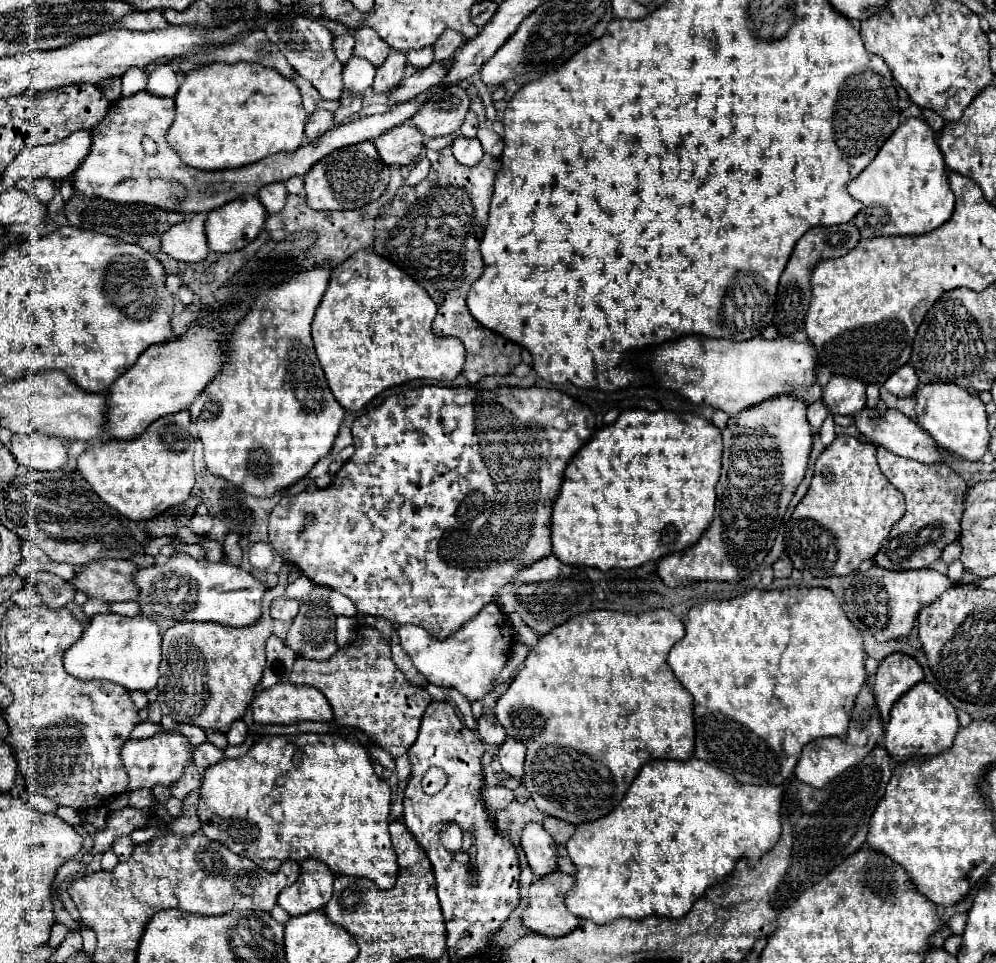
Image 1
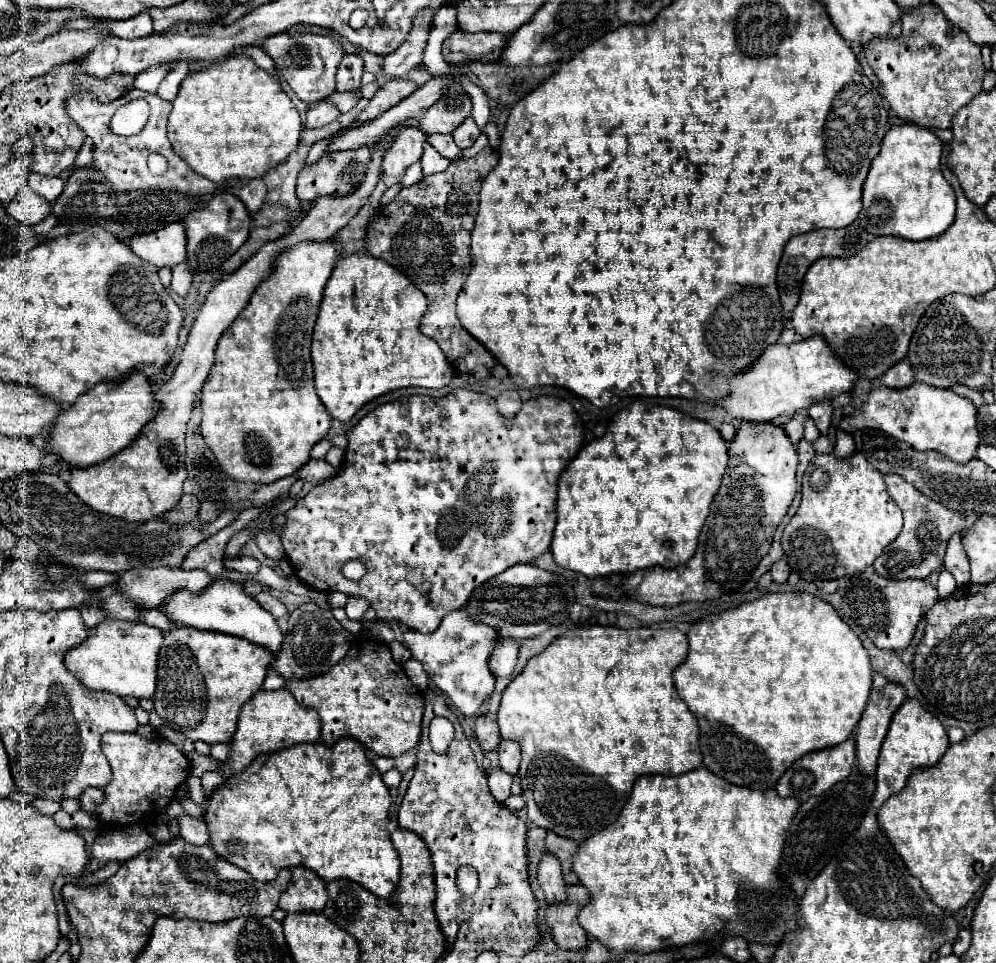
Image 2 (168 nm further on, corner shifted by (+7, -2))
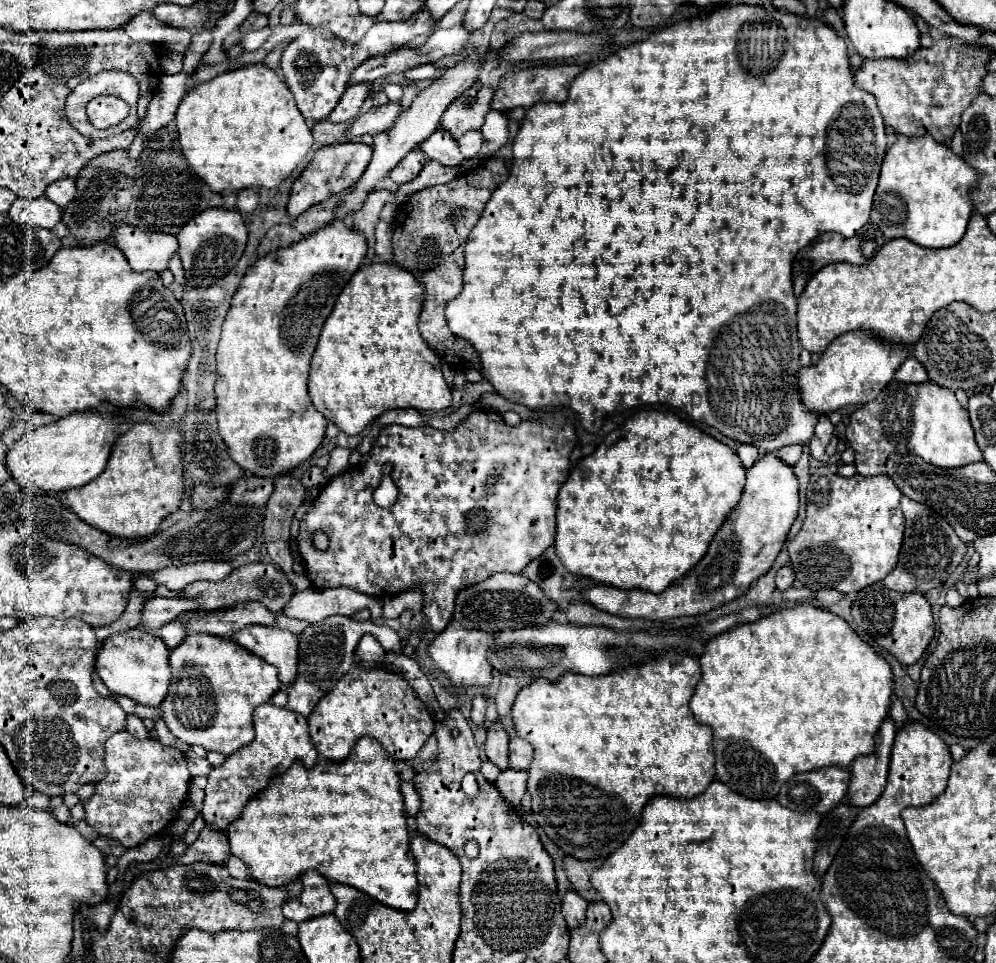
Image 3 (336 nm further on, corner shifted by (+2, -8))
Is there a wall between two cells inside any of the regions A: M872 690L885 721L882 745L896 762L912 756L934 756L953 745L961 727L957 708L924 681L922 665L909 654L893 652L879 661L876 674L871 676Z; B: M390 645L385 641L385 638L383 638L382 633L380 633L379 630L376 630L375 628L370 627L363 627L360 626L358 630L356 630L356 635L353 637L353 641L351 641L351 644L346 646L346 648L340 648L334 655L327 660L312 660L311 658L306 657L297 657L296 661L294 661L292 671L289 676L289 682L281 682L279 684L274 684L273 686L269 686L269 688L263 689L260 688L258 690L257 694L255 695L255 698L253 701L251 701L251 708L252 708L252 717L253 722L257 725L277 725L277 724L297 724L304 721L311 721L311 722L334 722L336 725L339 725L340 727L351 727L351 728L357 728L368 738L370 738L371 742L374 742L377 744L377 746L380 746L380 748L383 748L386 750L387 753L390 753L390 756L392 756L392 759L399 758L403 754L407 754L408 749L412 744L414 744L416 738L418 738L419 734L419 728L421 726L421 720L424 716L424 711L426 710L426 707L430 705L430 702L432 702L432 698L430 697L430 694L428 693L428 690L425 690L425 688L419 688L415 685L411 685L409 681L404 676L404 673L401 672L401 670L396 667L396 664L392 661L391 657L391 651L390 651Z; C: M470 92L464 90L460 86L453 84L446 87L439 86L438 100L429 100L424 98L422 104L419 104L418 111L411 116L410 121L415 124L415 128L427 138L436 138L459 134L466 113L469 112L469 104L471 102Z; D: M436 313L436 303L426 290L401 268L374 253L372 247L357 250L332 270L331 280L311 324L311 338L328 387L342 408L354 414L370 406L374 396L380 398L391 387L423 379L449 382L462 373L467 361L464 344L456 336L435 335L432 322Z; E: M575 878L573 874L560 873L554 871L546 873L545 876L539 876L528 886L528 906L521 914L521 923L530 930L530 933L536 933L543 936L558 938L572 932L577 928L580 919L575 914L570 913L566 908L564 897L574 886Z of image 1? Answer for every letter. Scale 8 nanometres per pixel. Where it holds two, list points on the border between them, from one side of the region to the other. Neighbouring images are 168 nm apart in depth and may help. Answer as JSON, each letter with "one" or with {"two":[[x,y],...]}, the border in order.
{"A":{"two":[[923,681],[918,681],[912,685],[891,706],[886,721]]},"B":{"two":[[288,682],[295,685],[307,684],[315,687],[327,700],[333,713],[333,721]]},"C":"one","D":"one","E":"one"}

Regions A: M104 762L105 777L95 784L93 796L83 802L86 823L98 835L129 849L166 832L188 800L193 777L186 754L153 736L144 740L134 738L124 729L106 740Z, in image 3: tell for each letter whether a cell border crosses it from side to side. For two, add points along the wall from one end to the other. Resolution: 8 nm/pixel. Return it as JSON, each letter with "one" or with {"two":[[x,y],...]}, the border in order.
{"A":"one"}

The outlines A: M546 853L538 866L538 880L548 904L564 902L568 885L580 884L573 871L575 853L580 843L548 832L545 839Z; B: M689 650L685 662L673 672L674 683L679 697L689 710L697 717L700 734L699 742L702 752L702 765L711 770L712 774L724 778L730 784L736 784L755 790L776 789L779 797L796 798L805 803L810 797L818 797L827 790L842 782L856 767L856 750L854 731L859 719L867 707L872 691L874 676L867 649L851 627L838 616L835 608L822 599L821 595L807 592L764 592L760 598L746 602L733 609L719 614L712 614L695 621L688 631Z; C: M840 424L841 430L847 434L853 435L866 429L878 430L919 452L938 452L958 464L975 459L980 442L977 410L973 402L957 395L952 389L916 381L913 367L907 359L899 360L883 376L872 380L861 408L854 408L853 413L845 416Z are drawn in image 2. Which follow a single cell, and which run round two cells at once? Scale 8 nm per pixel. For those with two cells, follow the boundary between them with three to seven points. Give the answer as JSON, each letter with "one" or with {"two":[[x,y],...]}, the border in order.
{"A":{"two":[[547,852],[551,853],[558,860],[563,879],[568,884]]},"B":{"two":[[852,736],[832,747],[810,751],[802,755],[777,779],[775,787]]},"C":{"two":[[880,378],[891,387],[904,387],[915,381]]}}

